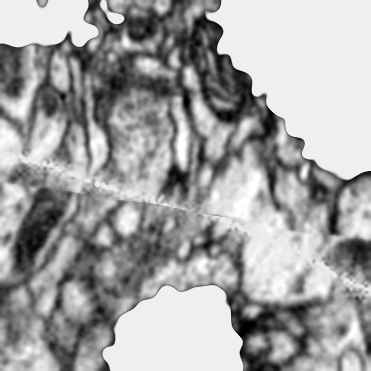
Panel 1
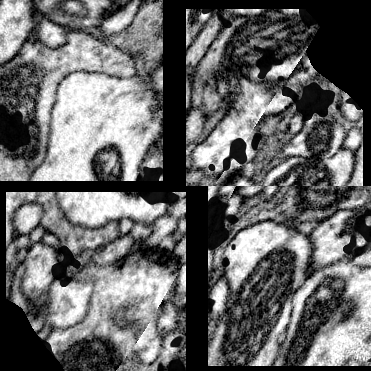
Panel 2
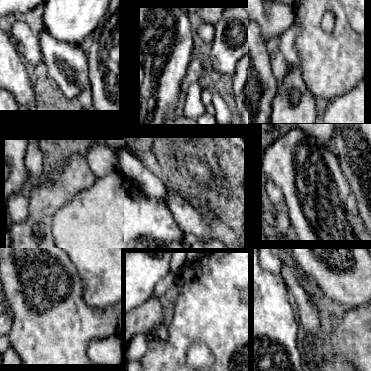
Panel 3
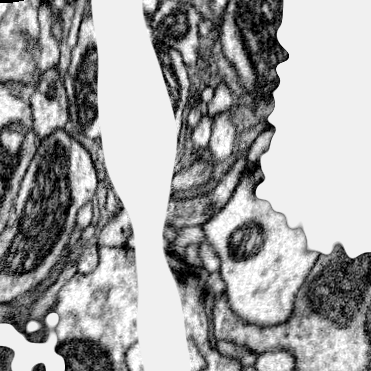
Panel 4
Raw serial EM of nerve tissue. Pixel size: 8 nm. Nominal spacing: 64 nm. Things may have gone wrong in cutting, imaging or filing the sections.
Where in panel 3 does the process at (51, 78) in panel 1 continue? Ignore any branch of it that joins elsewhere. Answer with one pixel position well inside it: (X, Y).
(277, 62)

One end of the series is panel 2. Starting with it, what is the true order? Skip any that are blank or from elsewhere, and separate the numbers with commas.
2, 4, 3, 1

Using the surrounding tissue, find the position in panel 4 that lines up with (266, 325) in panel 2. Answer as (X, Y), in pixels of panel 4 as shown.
(28, 219)

